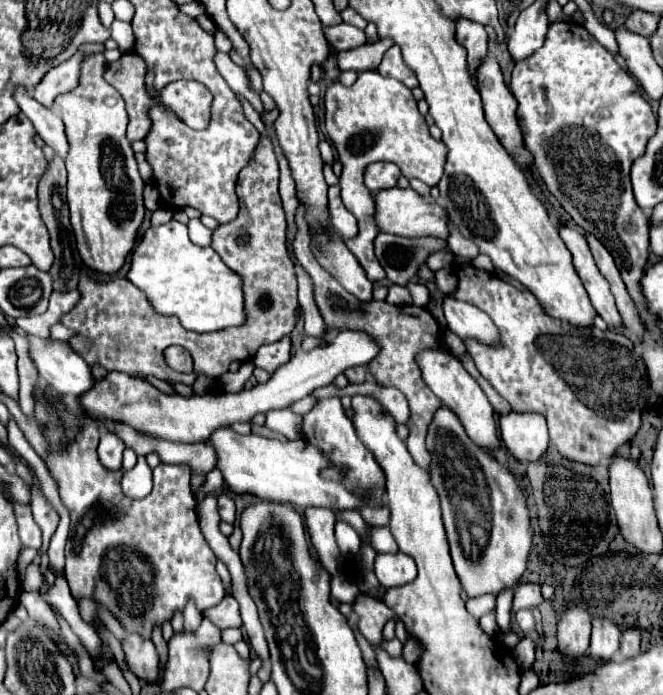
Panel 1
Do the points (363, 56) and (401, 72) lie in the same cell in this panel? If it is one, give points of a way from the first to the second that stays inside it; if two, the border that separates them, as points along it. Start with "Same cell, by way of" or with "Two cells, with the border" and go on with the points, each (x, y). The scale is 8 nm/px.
Two cells, with the border (377, 71), (379, 64), (382, 62), (382, 59), (384, 58), (384, 53), (386, 53), (386, 51), (392, 45), (395, 44)

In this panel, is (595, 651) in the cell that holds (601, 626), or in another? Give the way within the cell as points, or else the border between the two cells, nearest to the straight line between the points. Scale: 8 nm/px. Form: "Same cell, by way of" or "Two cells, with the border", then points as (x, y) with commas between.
Same cell, by way of (598, 639)

